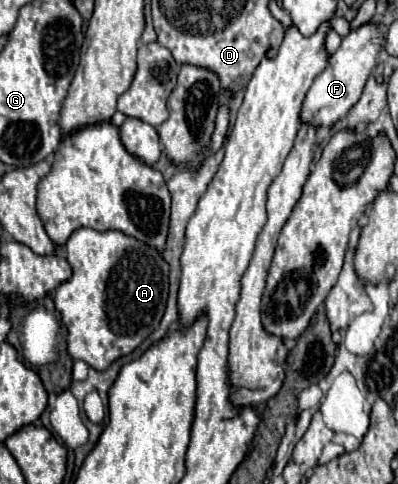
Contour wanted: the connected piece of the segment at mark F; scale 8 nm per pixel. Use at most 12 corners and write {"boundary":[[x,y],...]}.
{"boundary":[[382,35],[342,39],[300,109],[322,129],[346,117],[376,67]]}

